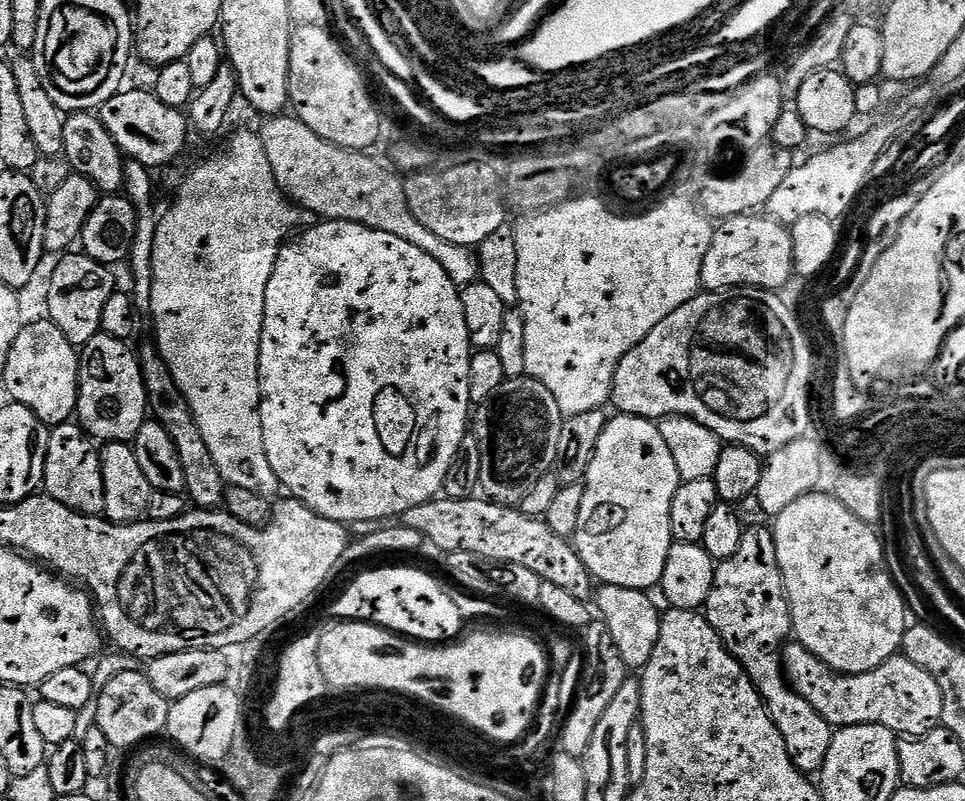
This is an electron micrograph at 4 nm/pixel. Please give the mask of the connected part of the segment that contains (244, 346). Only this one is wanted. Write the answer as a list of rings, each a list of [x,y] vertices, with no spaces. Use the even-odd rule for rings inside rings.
[[[236,132],[225,152],[217,154],[213,160],[200,164],[184,180],[176,201],[168,208],[168,213],[159,217],[154,234],[154,258],[152,259],[152,310],[150,320],[156,327],[154,343],[160,350],[160,357],[166,362],[174,382],[178,382],[178,390],[188,399],[190,410],[198,422],[198,430],[202,430],[202,438],[210,450],[210,458],[214,458],[214,466],[222,474],[225,485],[241,488],[242,490],[254,490],[254,494],[275,497],[278,492],[278,481],[274,470],[266,462],[266,446],[262,442],[262,418],[260,417],[260,335],[262,334],[262,322],[264,321],[264,306],[266,304],[266,286],[270,286],[270,274],[276,272],[276,259],[280,249],[289,239],[288,228],[292,228],[299,222],[302,216],[301,209],[285,195],[275,180],[271,164],[266,156],[266,150],[260,141],[259,135],[252,132]]]

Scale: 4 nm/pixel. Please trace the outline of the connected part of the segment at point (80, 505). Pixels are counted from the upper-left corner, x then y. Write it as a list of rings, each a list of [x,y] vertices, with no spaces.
[[[79,423],[58,424],[49,431],[42,488],[47,496],[62,502],[62,506],[72,512],[80,512],[83,516],[99,516],[103,513],[106,494],[100,453],[92,437]]]

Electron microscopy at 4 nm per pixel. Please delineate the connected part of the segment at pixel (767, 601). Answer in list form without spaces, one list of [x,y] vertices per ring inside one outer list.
[[[771,527],[745,528],[738,551],[717,563],[714,586],[702,612],[764,699],[774,726],[778,726],[778,734],[782,734],[782,742],[786,742],[790,762],[794,762],[799,772],[819,773],[830,751],[834,729],[806,698],[797,696],[789,688],[784,676],[782,649],[793,635],[792,615]]]

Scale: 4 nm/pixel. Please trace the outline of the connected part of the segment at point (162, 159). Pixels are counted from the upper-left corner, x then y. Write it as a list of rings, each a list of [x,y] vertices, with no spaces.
[[[121,90],[98,110],[100,120],[106,126],[110,138],[120,147],[129,160],[142,162],[149,170],[157,170],[163,164],[176,160],[188,144],[190,120],[179,108],[166,106],[156,97],[155,91],[127,92]]]

